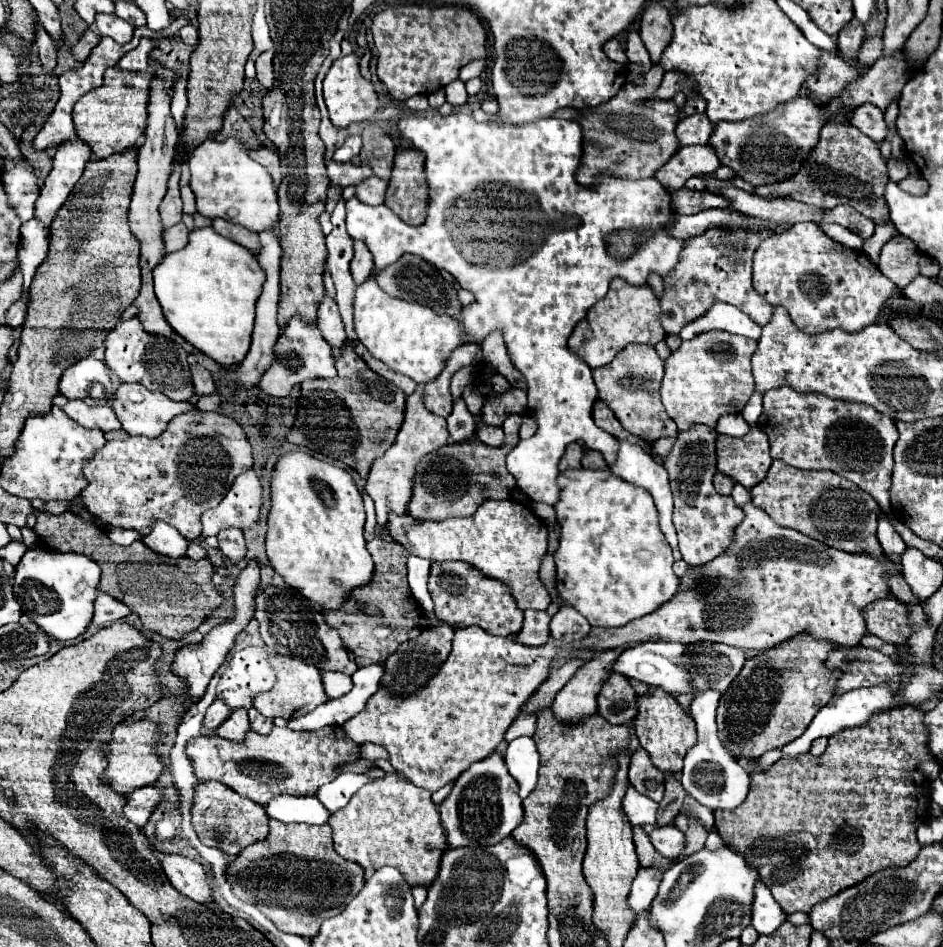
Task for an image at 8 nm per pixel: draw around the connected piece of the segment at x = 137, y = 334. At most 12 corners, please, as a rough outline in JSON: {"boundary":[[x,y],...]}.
{"boundary":[[132,317],[106,337],[106,365],[124,383],[196,391],[188,353]]}

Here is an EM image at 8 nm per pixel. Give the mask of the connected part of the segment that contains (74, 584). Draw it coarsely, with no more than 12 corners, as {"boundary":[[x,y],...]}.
{"boundary":[[32,547],[12,589],[54,639],[82,635],[100,575],[90,557]]}

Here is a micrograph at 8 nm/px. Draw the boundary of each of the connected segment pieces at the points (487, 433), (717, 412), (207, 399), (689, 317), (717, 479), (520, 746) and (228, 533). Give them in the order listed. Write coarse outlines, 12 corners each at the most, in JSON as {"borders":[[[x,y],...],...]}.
{"borders":[[[476,417],[476,437],[498,447],[504,441],[502,427],[482,425]],[[708,331],[664,361],[678,431],[716,427],[754,393],[758,343]],[[202,395],[194,409],[220,411],[218,395]],[[712,225],[686,239],[664,277],[662,327],[678,335],[716,301],[764,327],[752,287],[772,233]],[[720,471],[714,475],[714,487],[720,495],[730,495],[734,481]],[[516,739],[504,761],[526,799],[536,785],[540,755],[534,739]],[[224,529],[218,549],[230,563],[246,557],[246,541],[240,529]]]}

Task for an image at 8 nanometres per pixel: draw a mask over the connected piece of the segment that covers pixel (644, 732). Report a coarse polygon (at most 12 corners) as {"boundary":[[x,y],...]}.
{"boundary":[[638,697],[634,731],[664,775],[680,775],[696,725],[674,697]]}

